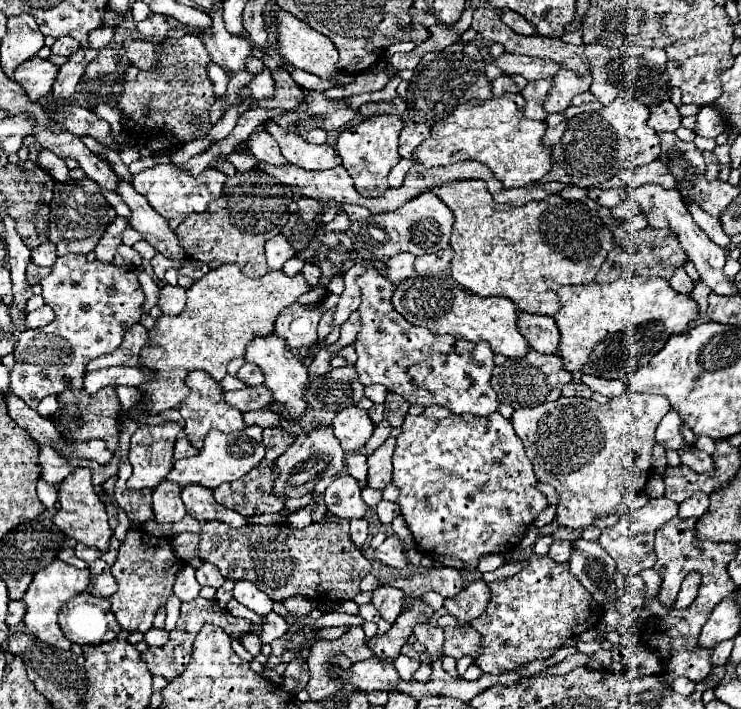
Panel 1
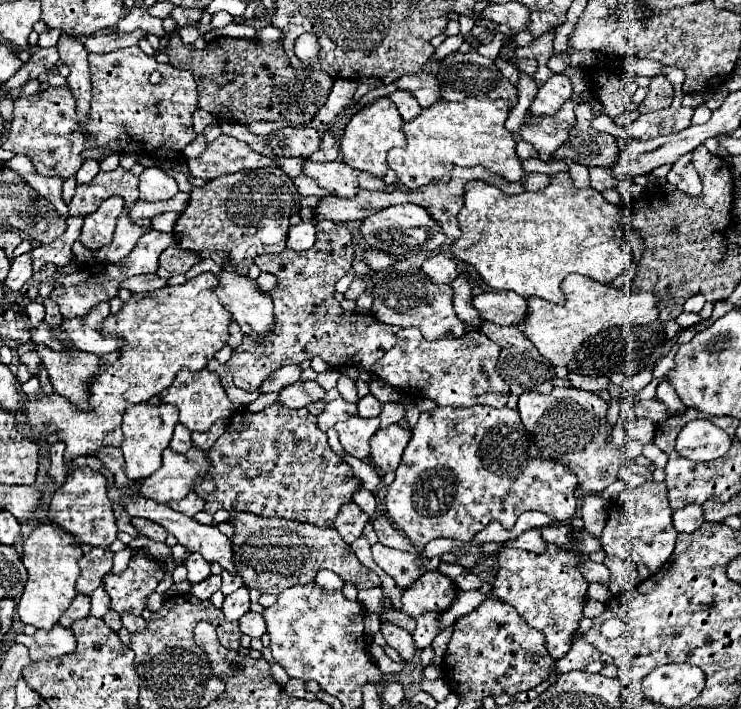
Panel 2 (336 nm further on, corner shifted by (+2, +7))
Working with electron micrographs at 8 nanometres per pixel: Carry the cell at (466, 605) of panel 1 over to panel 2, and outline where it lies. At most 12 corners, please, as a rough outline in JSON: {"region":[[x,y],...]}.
{"region":[[472,572],[458,576],[458,590],[478,590],[482,580]]}

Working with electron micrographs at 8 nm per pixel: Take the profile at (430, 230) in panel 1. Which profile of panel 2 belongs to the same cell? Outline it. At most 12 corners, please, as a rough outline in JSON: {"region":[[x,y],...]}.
{"region":[[416,204],[388,206],[362,220],[370,248],[396,260],[430,254],[446,240]]}

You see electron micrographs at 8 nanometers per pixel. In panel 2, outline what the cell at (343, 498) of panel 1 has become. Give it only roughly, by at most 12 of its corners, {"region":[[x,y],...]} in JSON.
{"region":[[356,502],[340,508],[334,528],[352,544],[368,520]]}

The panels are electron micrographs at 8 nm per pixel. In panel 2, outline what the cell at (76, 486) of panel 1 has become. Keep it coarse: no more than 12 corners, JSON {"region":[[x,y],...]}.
{"region":[[72,470],[48,520],[82,544],[108,548],[118,528],[106,478]]}

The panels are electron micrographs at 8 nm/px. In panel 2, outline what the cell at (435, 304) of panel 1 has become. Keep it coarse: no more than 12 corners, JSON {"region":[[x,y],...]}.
{"region":[[422,270],[388,274],[372,314],[434,340],[462,336],[450,284]]}

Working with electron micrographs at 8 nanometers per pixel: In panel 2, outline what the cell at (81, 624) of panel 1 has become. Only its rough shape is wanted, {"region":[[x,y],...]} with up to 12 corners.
{"region":[[54,624],[48,634],[18,634],[32,662],[70,654],[76,648],[72,628]]}

